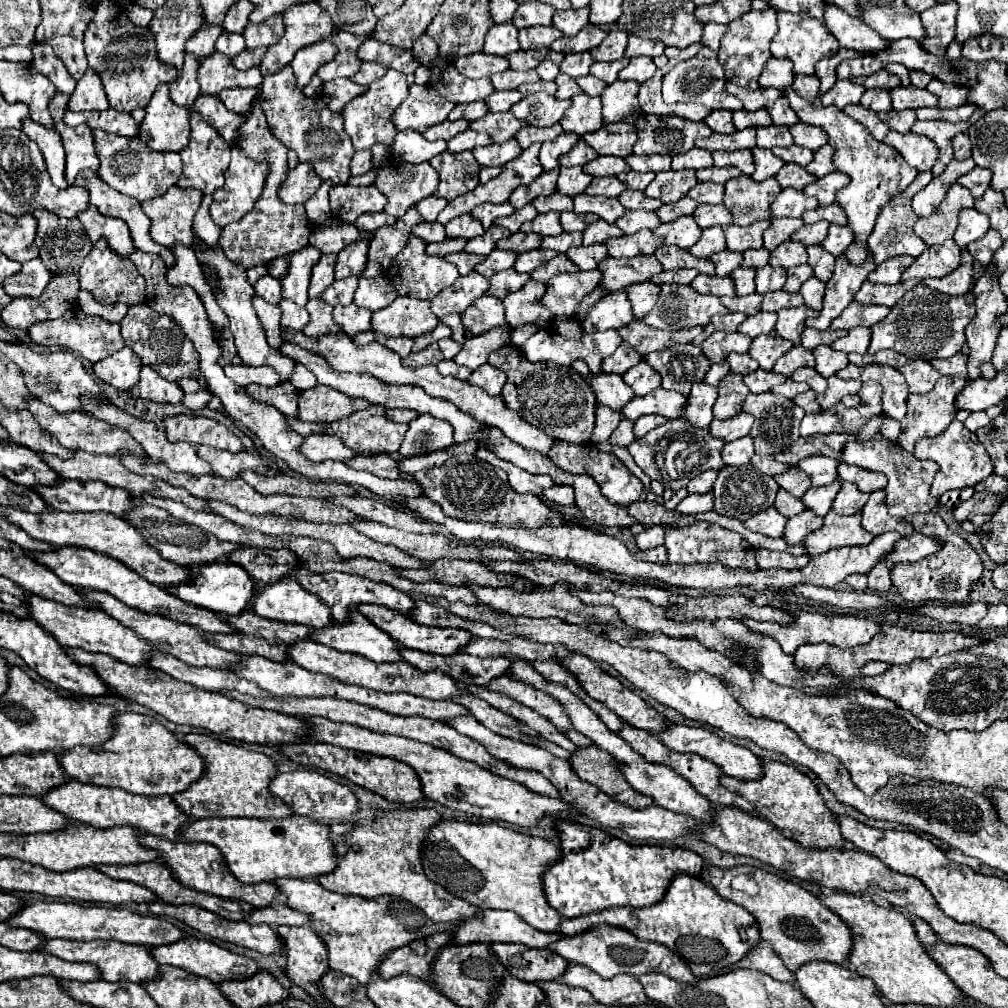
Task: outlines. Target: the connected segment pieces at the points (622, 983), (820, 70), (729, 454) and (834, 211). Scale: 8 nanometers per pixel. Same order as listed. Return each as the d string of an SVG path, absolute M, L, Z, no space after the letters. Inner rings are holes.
M570 964L560 982L586 988L600 1004L606 1006L642 1006L650 1002L644 994L642 984L630 974L618 974L610 980L604 980L582 964Z
M840 48L838 54L834 54L832 58L824 58L816 64L816 76L820 80L820 94L828 92L834 82L836 82L836 66L848 58L856 58L858 54L854 50L846 50L846 48Z
M744 436L740 440L728 442L722 450L722 458L728 466L740 466L740 464L748 464L750 458L754 456L754 440L752 436Z
M830 204L830 206L818 206L810 212L804 212L802 220L806 224L812 224L812 222L818 222L818 220L828 220L830 224L840 224L840 226L846 226L848 220L844 216L844 210L840 208L840 204Z

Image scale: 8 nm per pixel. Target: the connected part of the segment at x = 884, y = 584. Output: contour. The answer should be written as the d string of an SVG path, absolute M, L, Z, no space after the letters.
M878 562L868 572L868 590L872 590L872 592L888 592L890 588L892 588L890 568L884 562Z

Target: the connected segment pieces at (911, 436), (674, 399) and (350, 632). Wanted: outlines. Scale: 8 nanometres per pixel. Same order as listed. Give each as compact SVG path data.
M942 376L936 382L936 388L932 388L932 392L928 394L910 394L908 396L908 412L904 416L904 420L900 422L902 432L898 436L898 444L906 450L906 452L914 452L914 444L922 438L934 438L938 434L942 434L948 424L956 418L956 396L958 392L966 386L966 380L960 376Z
M658 388L648 396L642 396L642 398L636 396L634 400L630 400L622 410L622 414L628 416L630 420L636 420L644 414L660 414L660 416L666 416L668 420L674 420L682 416L684 404L688 404L688 396L674 390Z
M352 612L346 624L330 624L330 628L314 630L312 640L336 648L338 652L354 652L366 656L374 662L400 660L398 642L376 628L360 612Z

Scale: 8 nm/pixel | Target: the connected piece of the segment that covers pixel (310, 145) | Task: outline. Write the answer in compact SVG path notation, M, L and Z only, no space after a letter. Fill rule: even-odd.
M290 66L264 78L262 108L266 112L270 132L288 150L294 150L298 154L300 162L312 164L316 174L322 180L330 180L332 186L348 182L350 160L352 160L354 148L352 148L350 136L344 130L342 114L334 114L330 110L318 110L316 98L308 98L308 96L304 96L302 90L296 90L296 78L294 78Z

